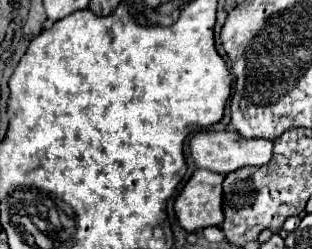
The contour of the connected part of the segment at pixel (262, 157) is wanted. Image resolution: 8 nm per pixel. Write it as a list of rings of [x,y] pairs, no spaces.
[[[203,130],[203,132],[197,132],[191,138],[189,150],[191,150],[191,156],[193,156],[197,168],[213,170],[213,172],[219,172],[219,174],[225,176],[225,174],[229,174],[237,168],[243,168],[243,166],[263,166],[263,164],[267,164],[271,160],[273,144],[269,140],[241,138],[235,130],[223,130],[223,132]]]

